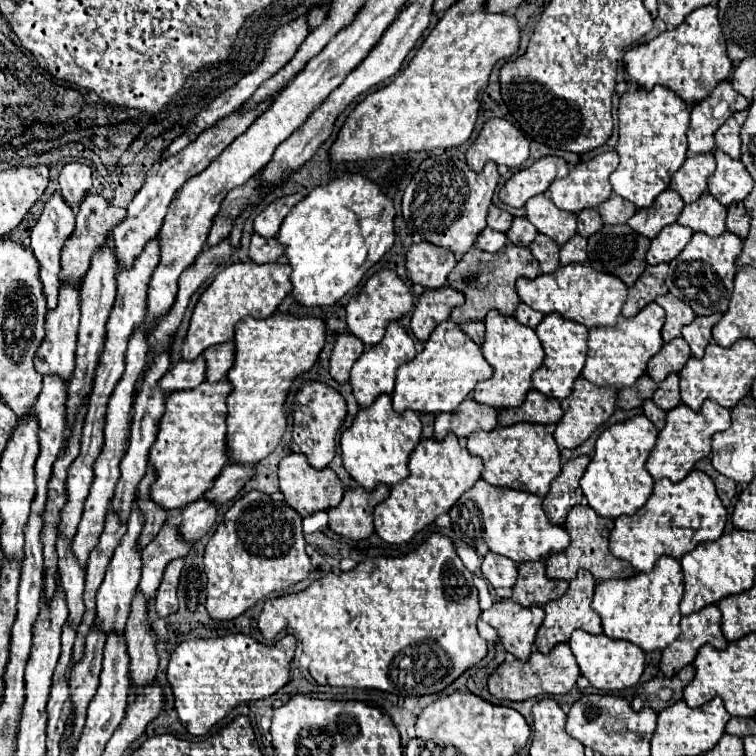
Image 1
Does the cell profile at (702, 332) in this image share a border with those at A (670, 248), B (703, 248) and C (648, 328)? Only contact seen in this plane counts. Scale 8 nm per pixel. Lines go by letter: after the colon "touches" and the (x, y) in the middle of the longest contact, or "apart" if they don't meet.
A: apart
B: touches (709, 314)
C: apart

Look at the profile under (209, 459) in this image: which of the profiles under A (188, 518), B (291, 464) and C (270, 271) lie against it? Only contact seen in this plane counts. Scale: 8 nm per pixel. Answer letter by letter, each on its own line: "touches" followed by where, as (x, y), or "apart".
A: touches (191, 502)
B: apart
C: touches (205, 368)

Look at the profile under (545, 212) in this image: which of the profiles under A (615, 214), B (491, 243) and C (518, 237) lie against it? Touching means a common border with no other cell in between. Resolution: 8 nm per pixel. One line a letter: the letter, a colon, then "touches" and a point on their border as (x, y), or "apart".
A: apart
B: apart
C: touches (531, 222)

